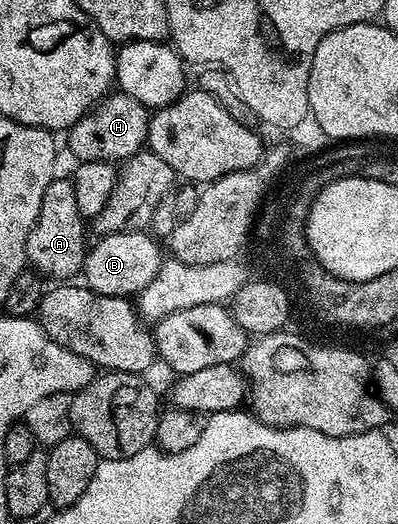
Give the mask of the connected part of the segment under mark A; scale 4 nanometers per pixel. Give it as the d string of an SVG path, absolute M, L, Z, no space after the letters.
M57 177L50 181L50 185L46 185L46 193L42 193L42 209L38 209L38 221L34 221L34 229L30 229L30 237L26 241L26 263L31 270L39 273L41 276L47 277L49 275L50 278L56 279L52 281L72 281L72 279L81 274L84 269L84 257L86 254L86 242L84 243L84 227L86 231L86 220L83 219L78 213L78 204L74 197L74 185L72 184L71 178L68 177Z

